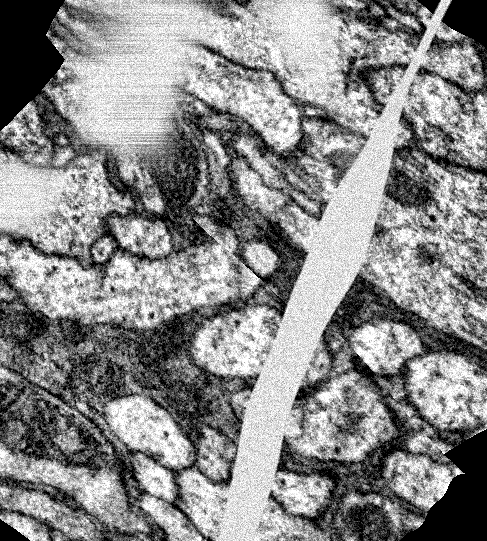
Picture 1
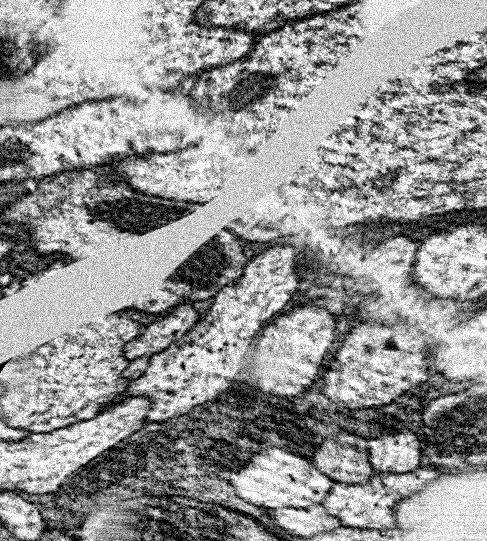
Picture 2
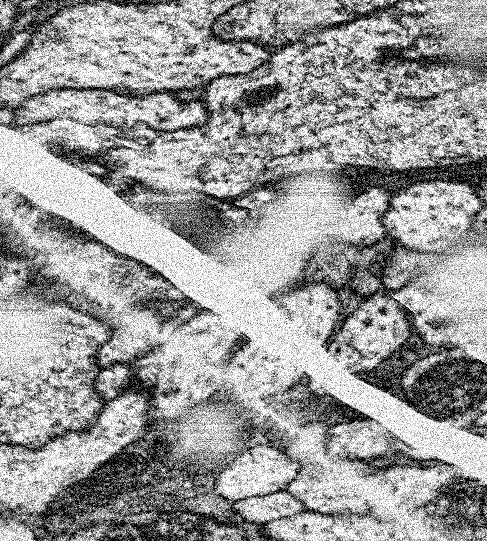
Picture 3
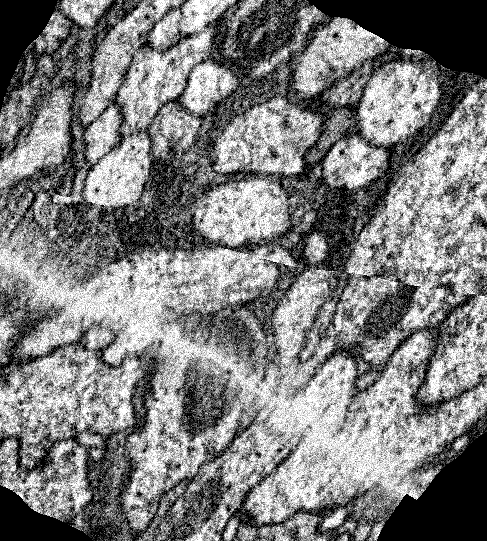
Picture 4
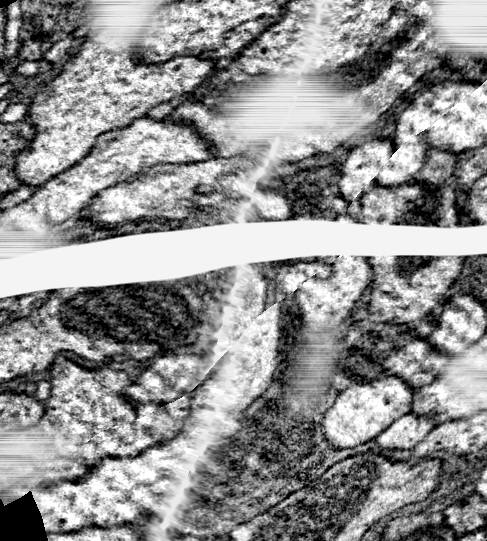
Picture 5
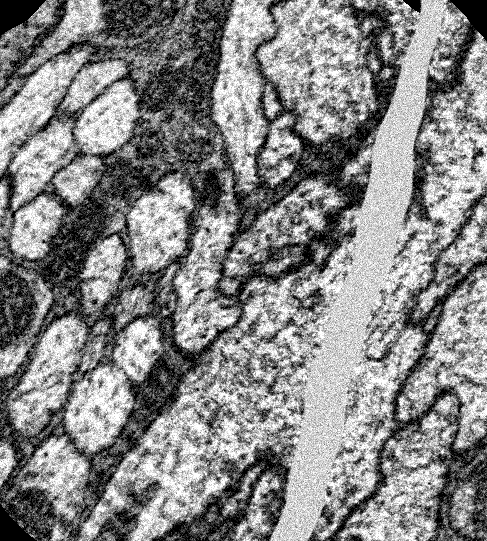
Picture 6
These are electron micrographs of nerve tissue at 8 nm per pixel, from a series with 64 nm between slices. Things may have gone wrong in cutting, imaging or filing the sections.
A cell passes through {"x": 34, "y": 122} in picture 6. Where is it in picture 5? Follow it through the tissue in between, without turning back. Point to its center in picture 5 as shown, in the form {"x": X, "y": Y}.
{"x": 465, "y": 436}

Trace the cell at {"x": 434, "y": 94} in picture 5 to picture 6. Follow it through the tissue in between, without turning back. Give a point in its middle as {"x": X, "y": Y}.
{"x": 99, "y": 404}

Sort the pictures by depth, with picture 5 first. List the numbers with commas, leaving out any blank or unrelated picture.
5, 1, 4, 2, 3, 6

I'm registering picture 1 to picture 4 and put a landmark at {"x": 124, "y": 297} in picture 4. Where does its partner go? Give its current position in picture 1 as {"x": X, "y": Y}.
{"x": 128, "y": 292}

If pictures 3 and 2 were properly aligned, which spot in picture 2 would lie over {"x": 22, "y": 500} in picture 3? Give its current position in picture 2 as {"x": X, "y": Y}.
{"x": 31, "y": 482}

